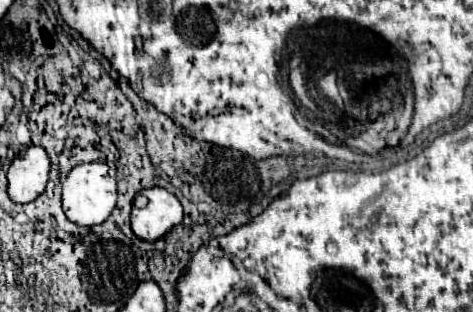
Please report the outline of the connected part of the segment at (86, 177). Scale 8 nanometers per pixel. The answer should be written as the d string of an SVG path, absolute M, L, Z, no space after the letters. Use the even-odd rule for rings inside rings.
M80 164L72 168L66 182L62 184L62 210L70 222L78 226L102 224L116 206L116 170L108 164Z

